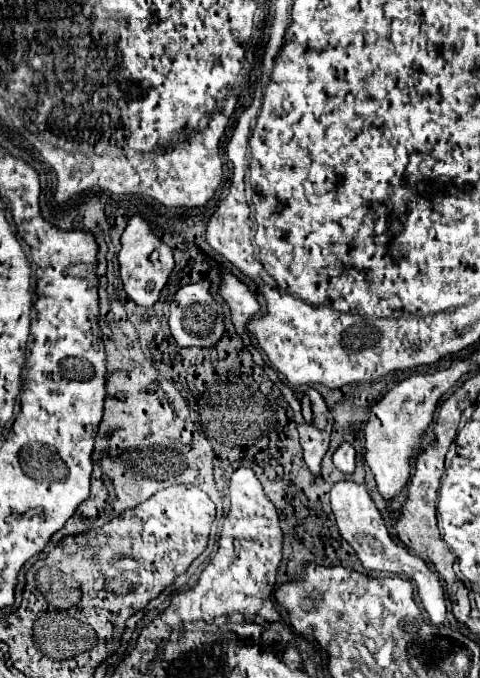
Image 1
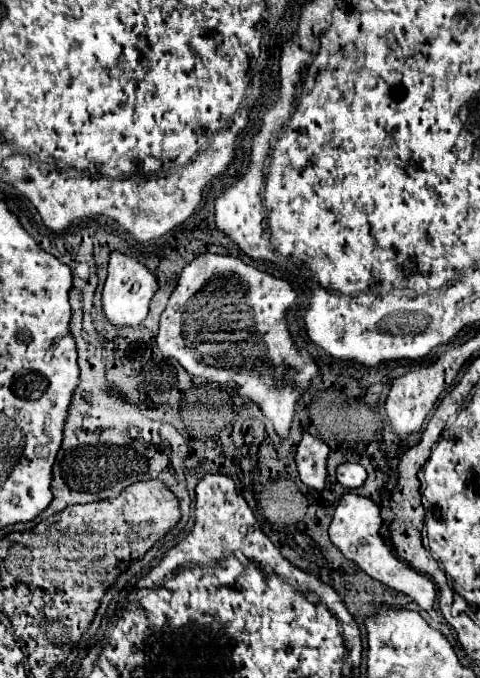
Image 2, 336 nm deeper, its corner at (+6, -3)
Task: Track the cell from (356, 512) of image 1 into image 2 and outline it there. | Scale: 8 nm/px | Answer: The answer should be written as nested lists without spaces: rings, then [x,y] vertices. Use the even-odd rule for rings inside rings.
[[[349,491],[341,497],[341,501],[339,501],[339,505],[333,513],[333,521],[329,525],[329,537],[339,547],[339,551],[347,559],[355,561],[369,577],[389,585],[395,591],[401,591],[401,593],[409,595],[421,609],[431,611],[433,601],[437,597],[433,581],[429,577],[417,573],[407,563],[403,563],[401,559],[395,557],[393,549],[381,537],[381,525],[383,525],[383,519],[379,515],[377,503],[373,503],[369,497],[363,497],[363,495],[357,495],[357,493]]]

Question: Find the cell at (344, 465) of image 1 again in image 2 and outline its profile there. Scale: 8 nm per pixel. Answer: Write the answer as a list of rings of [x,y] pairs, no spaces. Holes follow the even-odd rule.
[[[343,463],[337,467],[337,481],[347,489],[359,489],[367,479],[367,471],[359,463]]]

